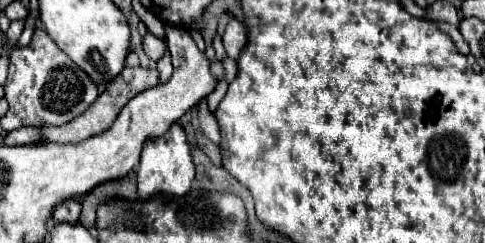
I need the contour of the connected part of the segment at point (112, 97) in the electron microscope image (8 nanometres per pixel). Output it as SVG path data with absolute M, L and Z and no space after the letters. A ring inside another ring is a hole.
M125 68L111 84L107 84L105 92L89 106L89 110L81 116L77 116L75 120L71 120L69 124L65 126L45 126L43 128L43 142L79 142L79 140L85 140L89 136L95 136L95 134L101 134L105 132L113 122L115 118L119 116L121 108L137 94L141 94L143 90L147 88L153 88L157 86L157 70L145 70L145 68Z

